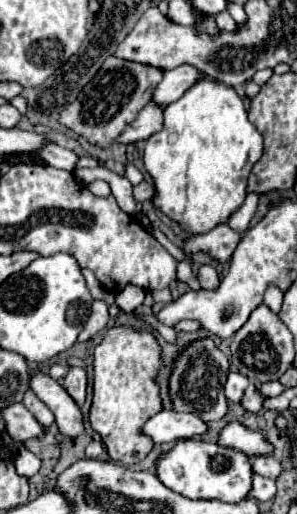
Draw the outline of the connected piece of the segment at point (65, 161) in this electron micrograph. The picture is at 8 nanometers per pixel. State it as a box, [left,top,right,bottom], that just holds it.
[39,144,79,172]

